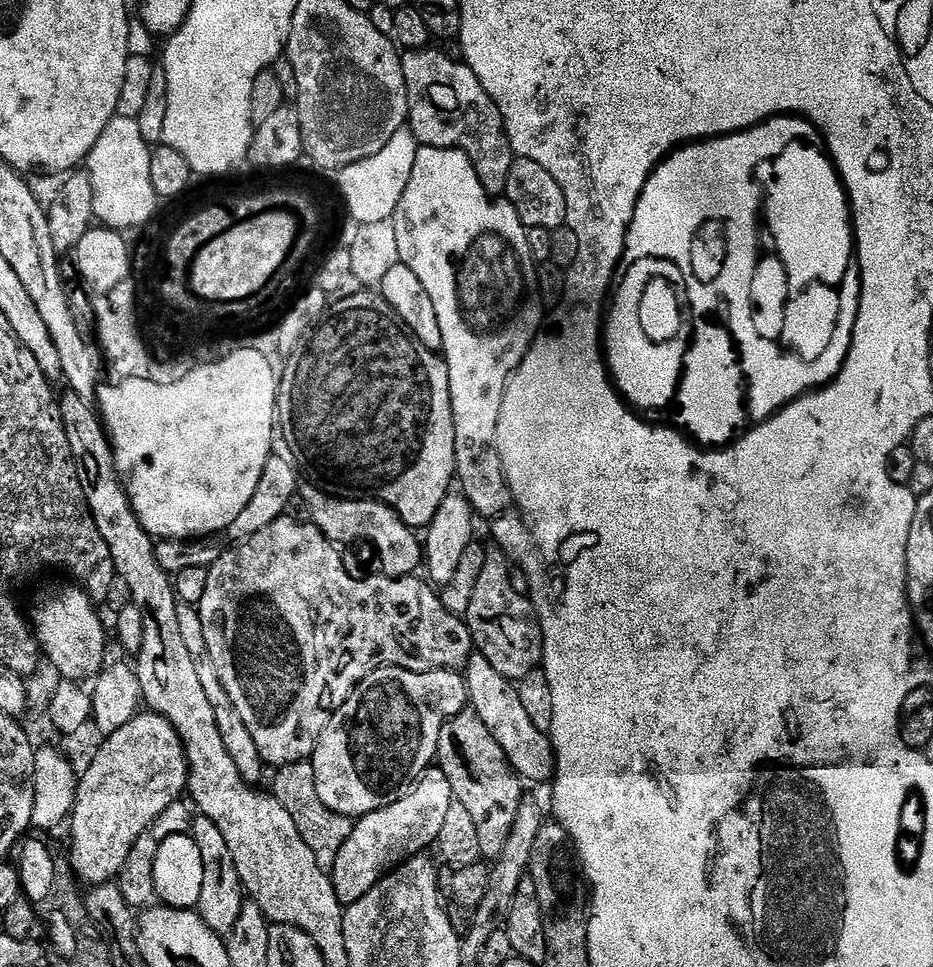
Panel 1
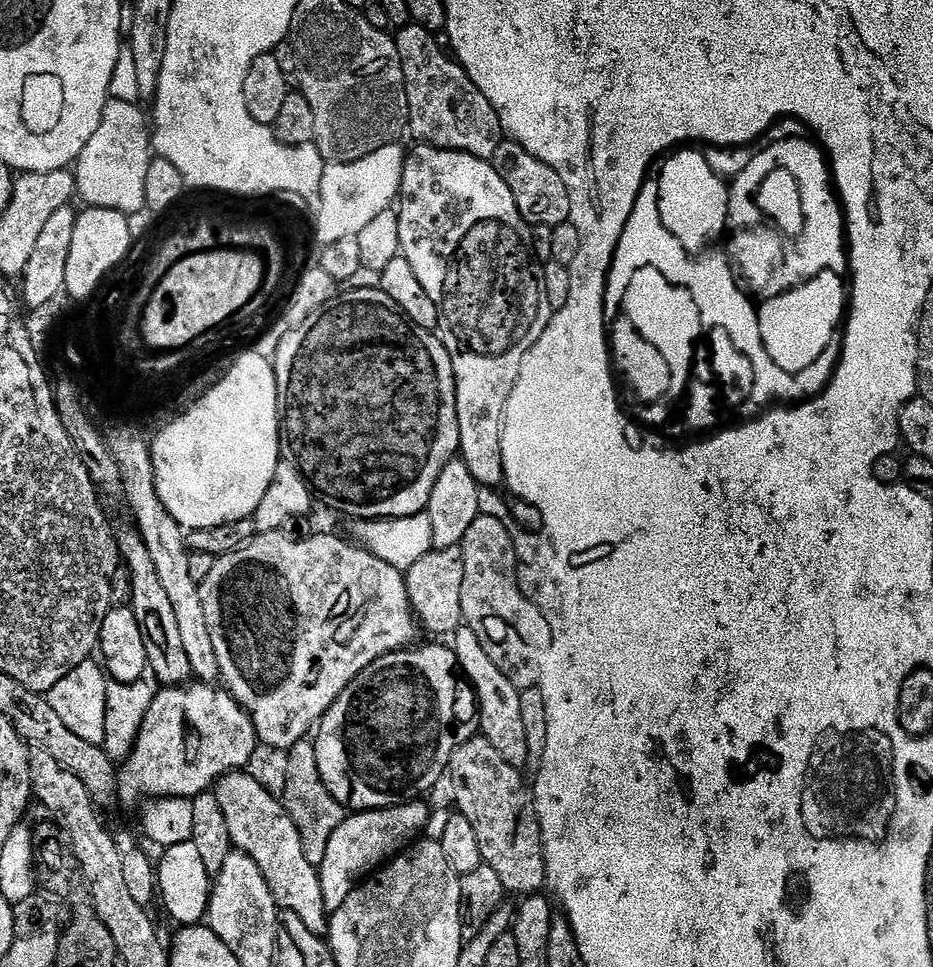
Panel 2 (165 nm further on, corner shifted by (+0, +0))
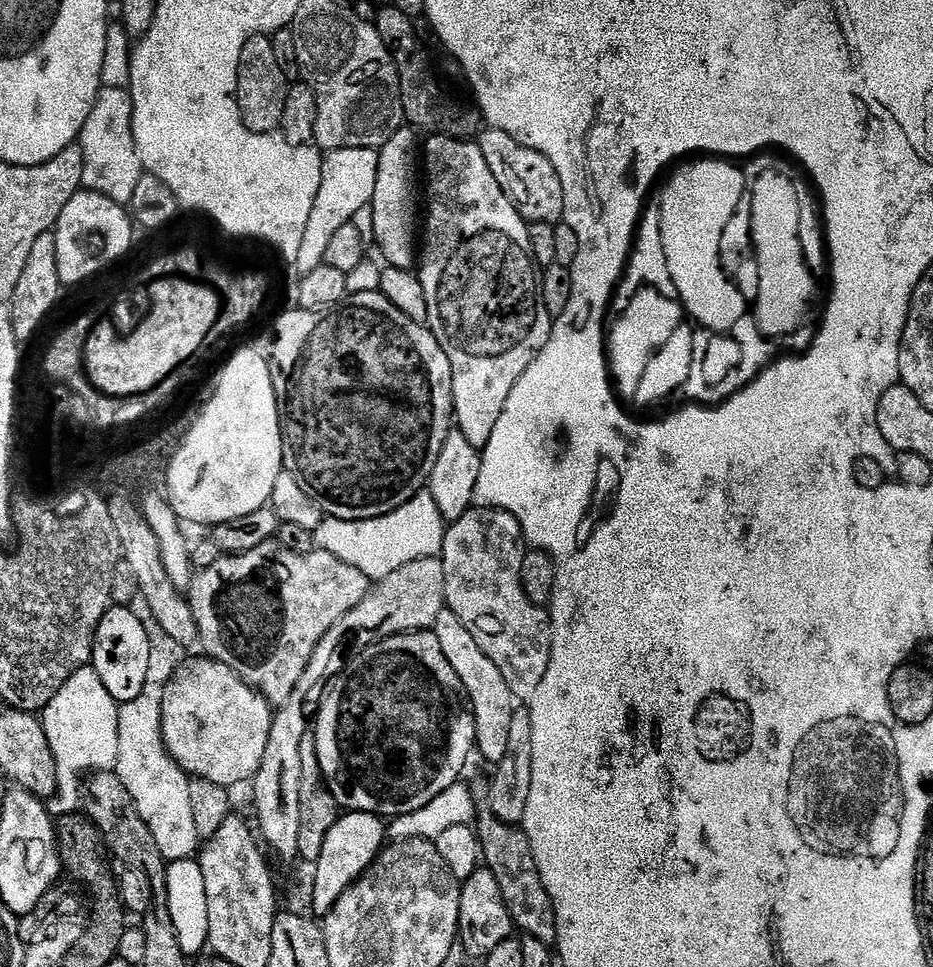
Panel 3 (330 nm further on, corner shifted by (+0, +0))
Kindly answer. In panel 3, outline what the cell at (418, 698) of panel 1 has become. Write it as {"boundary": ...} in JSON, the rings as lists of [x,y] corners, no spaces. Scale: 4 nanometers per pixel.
{"boundary":[[[435,631],[401,632],[399,636],[391,636],[374,646],[370,646],[359,656],[349,659],[346,667],[340,675],[331,681],[330,687],[324,693],[324,701],[320,704],[320,710],[314,721],[314,735],[316,749],[318,750],[318,762],[328,783],[328,789],[334,794],[334,798],[340,803],[341,809],[350,812],[369,812],[381,818],[395,818],[405,816],[414,810],[422,810],[426,802],[434,802],[442,790],[449,788],[451,784],[461,779],[460,771],[468,764],[468,755],[473,755],[476,747],[476,727],[474,718],[462,695],[460,679],[454,674],[454,666],[446,662],[446,654],[442,654],[442,646],[438,643]]]}

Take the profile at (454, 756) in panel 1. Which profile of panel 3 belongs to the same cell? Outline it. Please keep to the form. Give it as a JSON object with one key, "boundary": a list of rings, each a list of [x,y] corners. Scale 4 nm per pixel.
{"boundary":[[[484,810],[478,816],[480,845],[484,847],[483,863],[498,878],[502,886],[502,898],[512,915],[513,925],[521,928],[524,936],[538,938],[538,942],[552,946],[556,942],[556,915],[546,894],[538,866],[532,857],[532,847],[523,827],[503,824],[491,810]]]}

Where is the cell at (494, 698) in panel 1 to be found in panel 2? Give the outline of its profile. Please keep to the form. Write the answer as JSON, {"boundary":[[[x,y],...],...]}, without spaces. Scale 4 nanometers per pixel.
{"boundary":[[[461,626],[456,629],[451,640],[459,671],[476,692],[479,731],[488,739],[490,746],[494,746],[494,750],[498,750],[498,754],[506,758],[506,762],[510,762],[516,769],[521,769],[523,764],[529,763],[530,760],[526,730],[522,730],[521,689],[514,687],[510,678],[506,678],[506,674],[502,674],[502,670],[498,670],[498,666],[490,662],[490,654],[486,654],[482,642],[478,642],[478,634],[474,634],[474,630]]]}

